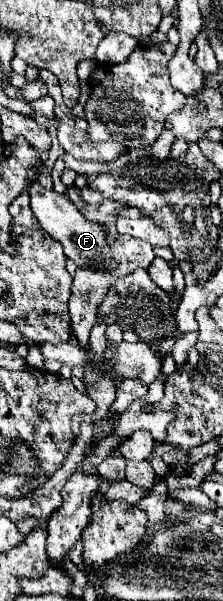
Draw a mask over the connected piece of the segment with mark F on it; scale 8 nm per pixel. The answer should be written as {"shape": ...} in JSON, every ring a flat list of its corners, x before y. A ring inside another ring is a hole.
{"shape":[[32,181,28,193,32,213,40,221,42,229,62,243,68,259,72,259,78,267,98,267,104,269,106,273,112,273,116,269,116,261,112,259,112,247,108,243,108,227,104,223,90,221,78,207,74,207,68,201,66,195,60,195,54,189,44,189,38,181]]}

